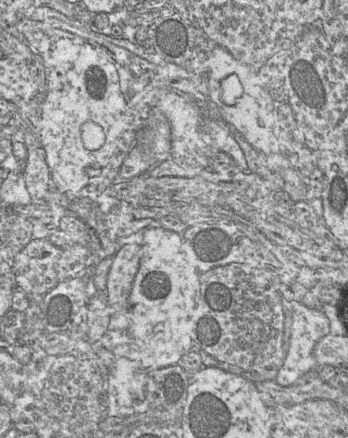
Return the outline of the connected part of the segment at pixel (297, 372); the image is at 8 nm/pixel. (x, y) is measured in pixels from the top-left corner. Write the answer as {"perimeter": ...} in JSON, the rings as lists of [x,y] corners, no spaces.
{"perimeter":[[[290,302],[291,317],[289,347],[274,381],[281,386],[291,386],[319,367],[314,357],[317,342],[330,334],[328,317],[302,303]]]}

